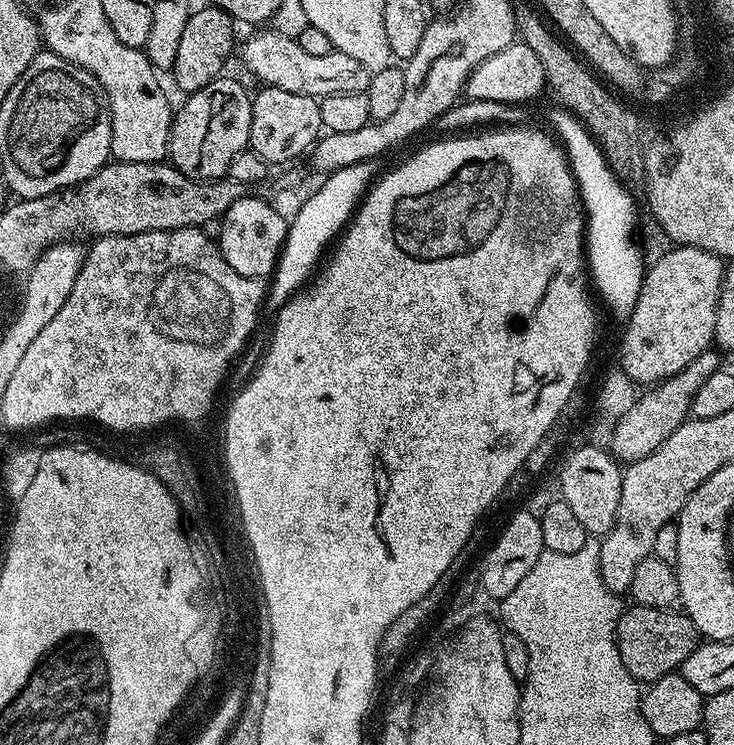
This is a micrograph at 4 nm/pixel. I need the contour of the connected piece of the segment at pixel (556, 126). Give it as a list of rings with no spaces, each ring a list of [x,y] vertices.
[[[563,106],[555,107],[545,110],[544,120],[552,124],[551,135],[562,145],[568,165],[572,167],[572,177],[580,189],[586,213],[586,264],[590,269],[590,280],[595,291],[597,288],[601,298],[608,303],[609,310],[620,322],[626,322],[634,314],[634,306],[638,306],[638,294],[642,290],[646,271],[646,259],[636,245],[633,193],[612,172],[603,150],[575,113]]]

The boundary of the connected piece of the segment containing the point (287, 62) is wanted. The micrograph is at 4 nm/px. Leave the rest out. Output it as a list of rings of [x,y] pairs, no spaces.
[[[260,30],[257,36],[252,36],[239,49],[238,56],[244,59],[244,64],[257,76],[261,85],[277,88],[278,90],[290,90],[290,94],[307,94],[307,96],[329,96],[330,94],[358,94],[367,92],[370,86],[372,73],[368,72],[366,66],[349,55],[333,50],[330,54],[306,54],[302,46],[298,46],[296,39],[287,37],[286,34],[275,30]]]

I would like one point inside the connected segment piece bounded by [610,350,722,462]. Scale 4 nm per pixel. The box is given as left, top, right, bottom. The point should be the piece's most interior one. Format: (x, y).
(658, 411)

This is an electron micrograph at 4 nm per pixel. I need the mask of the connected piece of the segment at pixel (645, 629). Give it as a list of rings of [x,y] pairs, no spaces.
[[[625,607],[616,624],[616,645],[622,666],[637,682],[651,682],[677,671],[688,655],[702,642],[694,622],[680,610]]]

